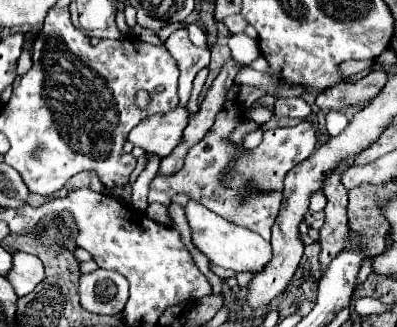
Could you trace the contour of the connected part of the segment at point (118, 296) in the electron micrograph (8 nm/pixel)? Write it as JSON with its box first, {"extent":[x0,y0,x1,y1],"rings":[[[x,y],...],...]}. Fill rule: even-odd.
{"extent":[79,268,129,310],"rings":[[[97,268],[91,274],[81,274],[79,296],[83,308],[89,310],[89,300],[127,300],[129,284],[121,274]]]}

